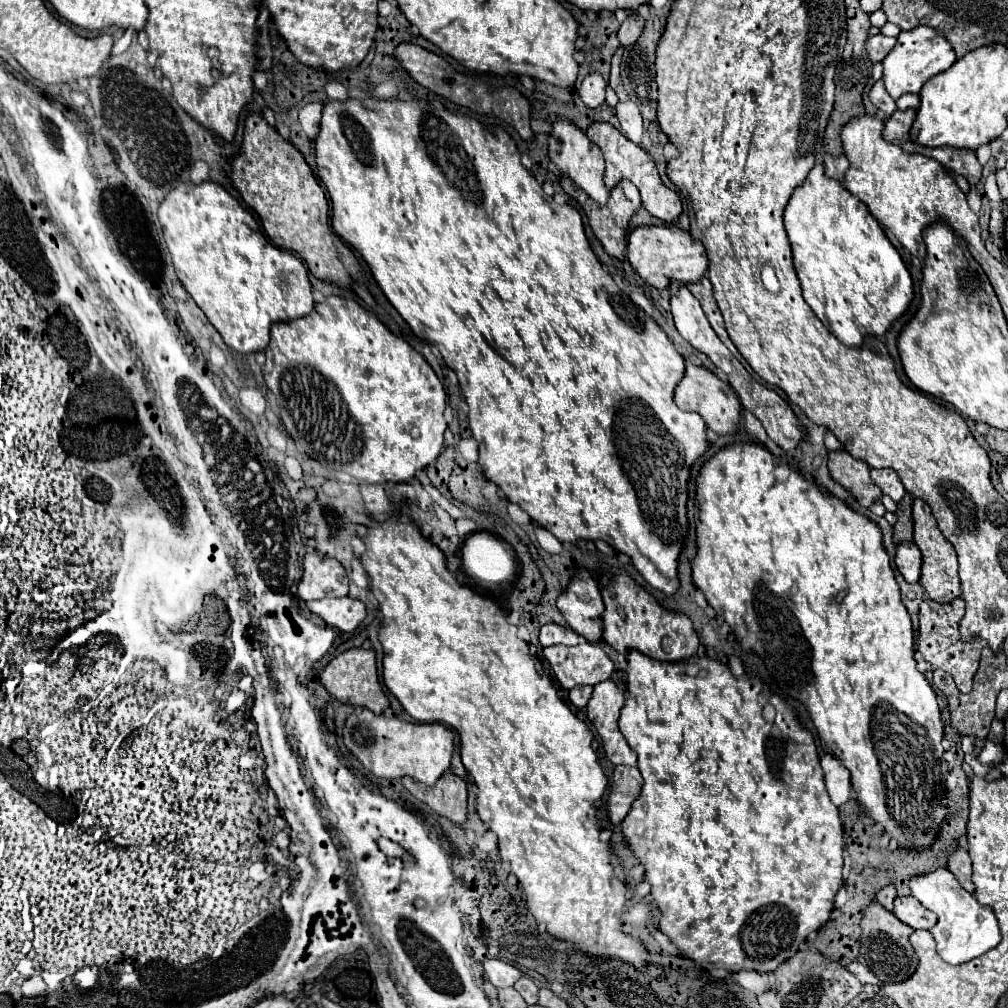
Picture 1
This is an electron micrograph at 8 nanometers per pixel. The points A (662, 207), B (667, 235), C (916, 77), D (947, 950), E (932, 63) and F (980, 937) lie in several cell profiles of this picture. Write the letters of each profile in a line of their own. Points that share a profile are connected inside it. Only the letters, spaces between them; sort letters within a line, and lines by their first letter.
A
B
C E
D F

